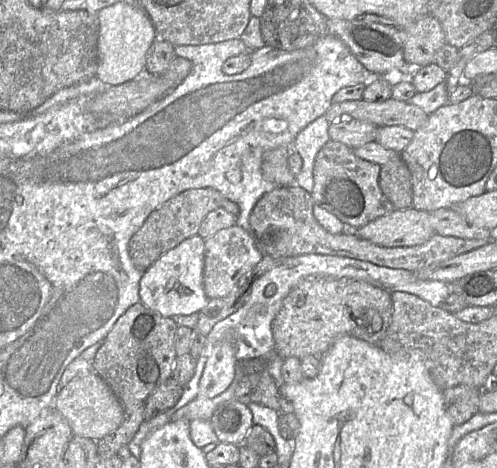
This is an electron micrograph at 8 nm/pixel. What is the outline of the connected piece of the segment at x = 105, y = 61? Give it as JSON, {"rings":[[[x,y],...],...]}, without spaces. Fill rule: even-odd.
{"rings":[[[118,2],[101,9],[97,13],[99,21],[98,68],[96,77],[114,86],[136,79],[145,71],[146,60],[152,44],[156,40],[156,30],[145,13],[138,8]]]}

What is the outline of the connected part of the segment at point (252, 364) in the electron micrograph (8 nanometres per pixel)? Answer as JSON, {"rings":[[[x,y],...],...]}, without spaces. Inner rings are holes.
{"rings":[[[312,275],[301,280],[284,299],[282,307],[272,322],[274,350],[262,357],[239,361],[244,376],[265,371],[273,358],[301,359],[307,355],[321,357],[340,336],[350,335],[370,344],[379,344],[390,323],[393,312],[391,295],[365,281],[342,277]],[[364,309],[376,310],[382,319],[381,329],[372,331],[358,318],[366,318]]]}

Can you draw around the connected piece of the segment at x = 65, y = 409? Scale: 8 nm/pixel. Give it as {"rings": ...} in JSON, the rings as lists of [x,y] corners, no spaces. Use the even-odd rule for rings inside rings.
{"rings":[[[96,372],[72,379],[58,392],[53,407],[67,420],[74,435],[95,441],[116,431],[124,418],[122,403]]]}

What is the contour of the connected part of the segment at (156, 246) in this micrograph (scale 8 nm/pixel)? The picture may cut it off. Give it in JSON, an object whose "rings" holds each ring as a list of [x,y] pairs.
{"rings":[[[213,188],[190,189],[174,196],[152,211],[128,243],[129,256],[134,266],[145,272],[162,254],[176,247],[183,240],[197,235],[203,219],[209,212],[221,208],[224,199],[226,198]]]}

